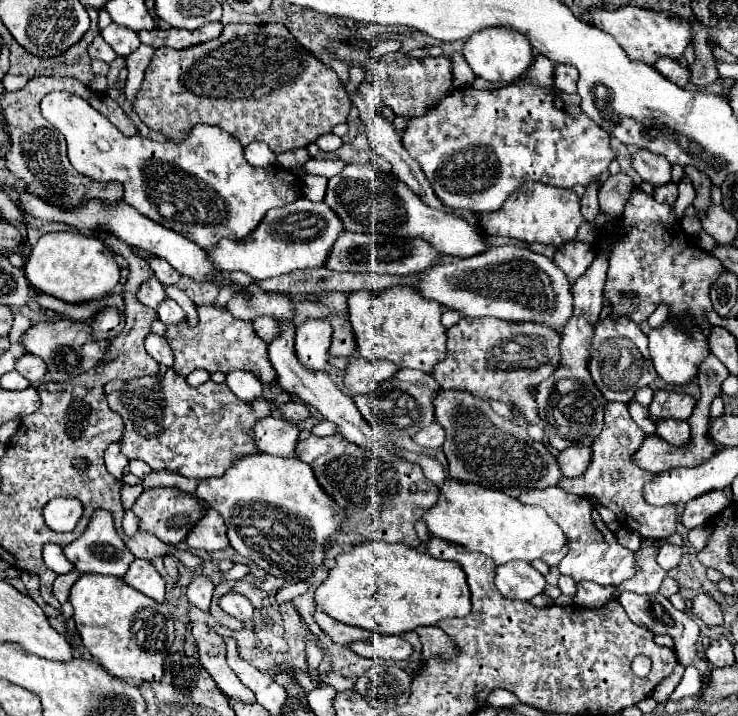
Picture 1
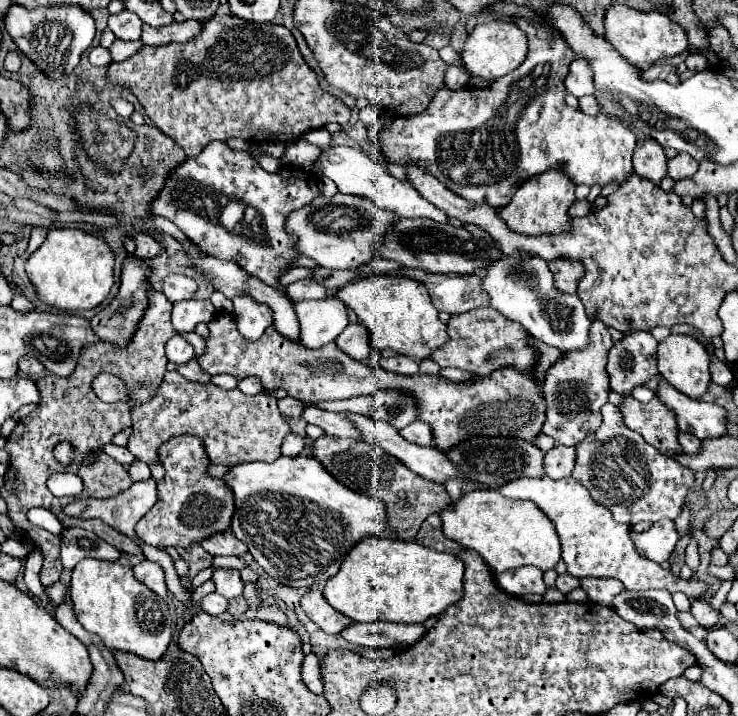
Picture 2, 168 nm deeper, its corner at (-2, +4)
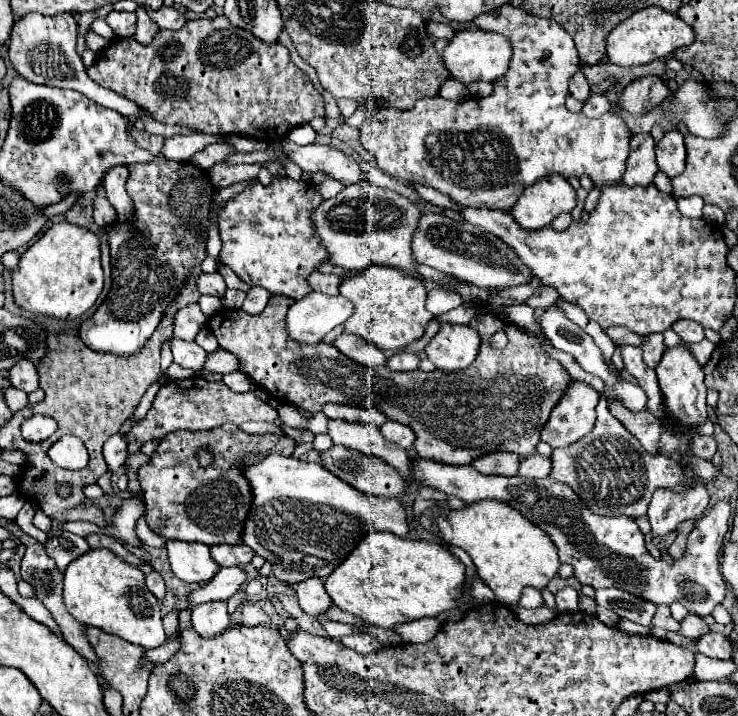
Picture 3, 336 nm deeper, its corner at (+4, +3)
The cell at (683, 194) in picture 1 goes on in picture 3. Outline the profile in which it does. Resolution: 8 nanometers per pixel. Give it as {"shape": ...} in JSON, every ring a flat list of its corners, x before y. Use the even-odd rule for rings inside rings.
{"shape":[[665,131,663,139,655,145,657,165,667,177,675,177,685,169,685,143,679,131]]}

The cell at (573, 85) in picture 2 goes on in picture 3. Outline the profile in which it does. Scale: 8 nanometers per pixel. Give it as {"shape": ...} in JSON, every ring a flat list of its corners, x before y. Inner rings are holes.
{"shape":[[577,71,573,75,573,81,569,83,569,89,571,89,571,95,577,101,583,101,589,95,589,83,587,83,587,79,585,79,585,75,581,71]]}

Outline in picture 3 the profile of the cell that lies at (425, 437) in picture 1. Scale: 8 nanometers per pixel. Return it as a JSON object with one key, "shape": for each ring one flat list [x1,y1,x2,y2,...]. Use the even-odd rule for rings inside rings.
{"shape":[[387,421,387,423,383,423,383,425,379,427,379,431,381,431,381,435,383,435,385,439,401,445,403,449,411,449,411,447,413,447,415,437,413,437,413,433,411,433,411,429,409,429,407,425,401,425,401,423,397,423,397,421]]}

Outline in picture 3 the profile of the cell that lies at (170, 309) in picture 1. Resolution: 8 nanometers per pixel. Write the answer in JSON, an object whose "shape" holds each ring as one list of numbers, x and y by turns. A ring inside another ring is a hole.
{"shape":[[191,303,189,307,181,309,175,315,173,323,175,323,173,337,183,339,183,341,195,341,197,333,207,325,207,317,201,313,201,309,199,309,197,303]]}

